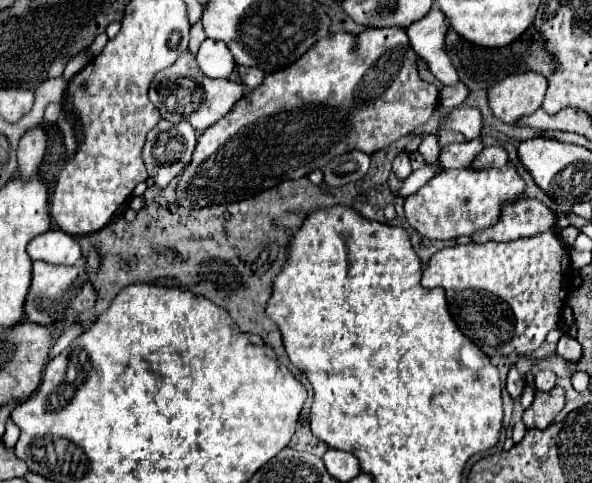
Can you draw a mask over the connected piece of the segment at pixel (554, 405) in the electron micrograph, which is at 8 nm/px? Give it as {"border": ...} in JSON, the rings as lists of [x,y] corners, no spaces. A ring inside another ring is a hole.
{"border":[[[555,387],[549,393],[539,393],[537,391],[535,401],[523,413],[523,423],[527,427],[545,429],[553,423],[553,419],[563,409],[563,405],[565,405],[565,391],[561,387]]]}

